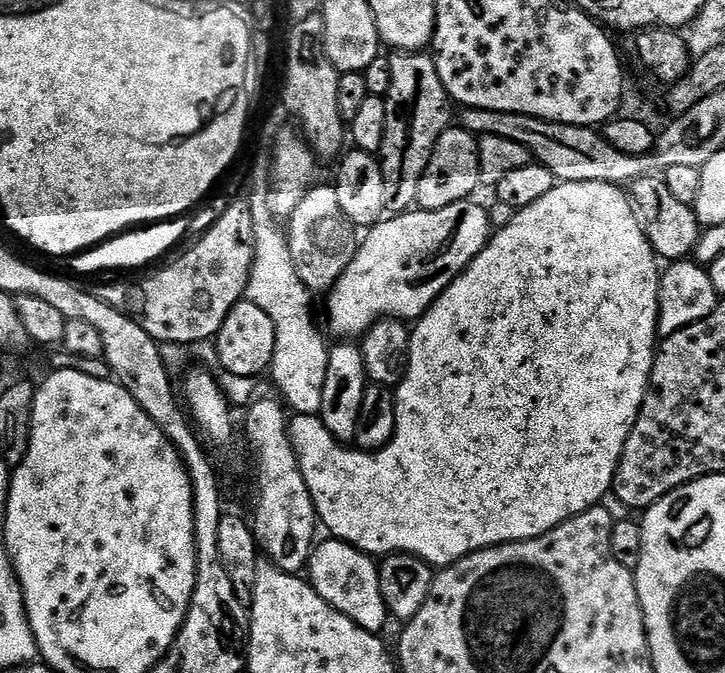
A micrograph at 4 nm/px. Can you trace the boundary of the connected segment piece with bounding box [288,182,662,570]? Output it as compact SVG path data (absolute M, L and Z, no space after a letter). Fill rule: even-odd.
M560 182L557 183L550 194L543 198L538 198L530 206L519 209L515 213L513 220L505 228L499 229L488 241L488 245L476 255L474 262L457 280L450 285L440 297L428 308L427 312L415 321L411 329L412 341L408 351L408 373L404 375L404 381L395 389L396 397L396 437L388 443L385 448L380 448L376 452L361 452L352 446L345 446L336 437L326 430L326 426L321 422L319 415L302 416L293 415L288 421L288 437L294 446L294 454L298 458L298 466L302 470L302 478L306 478L306 490L310 490L310 498L316 507L316 515L319 523L329 528L331 535L337 540L346 542L358 550L362 550L373 558L383 558L403 554L406 556L417 556L425 563L432 565L433 569L439 570L448 568L451 564L457 564L462 558L470 554L480 552L484 548L496 548L499 544L517 544L523 540L533 540L550 530L554 530L562 522L573 520L578 514L582 514L587 508L597 507L600 500L605 495L611 493L612 483L618 470L618 462L624 453L624 447L628 441L628 435L632 433L632 428L636 424L636 419L640 417L640 407L644 404L644 395L648 393L648 379L652 373L652 364L656 360L658 351L658 333L656 323L660 313L660 277L662 275L662 264L656 255L656 251L650 246L642 226L638 222L636 213L632 211L632 201L629 193L619 184L607 184L606 182Z

